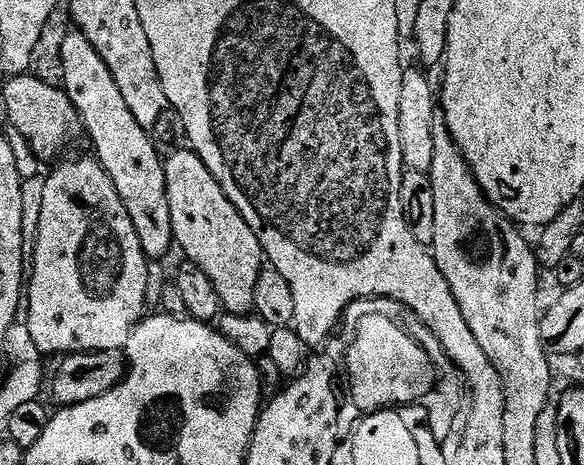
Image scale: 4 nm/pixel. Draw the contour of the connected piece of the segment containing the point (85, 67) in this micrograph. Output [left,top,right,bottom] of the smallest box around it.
[61,30,175,262]

